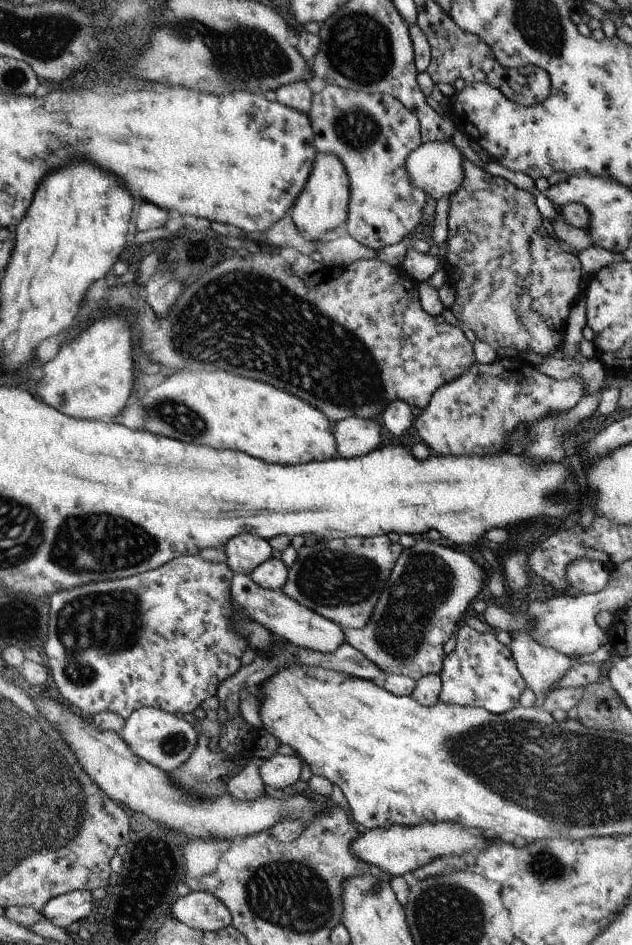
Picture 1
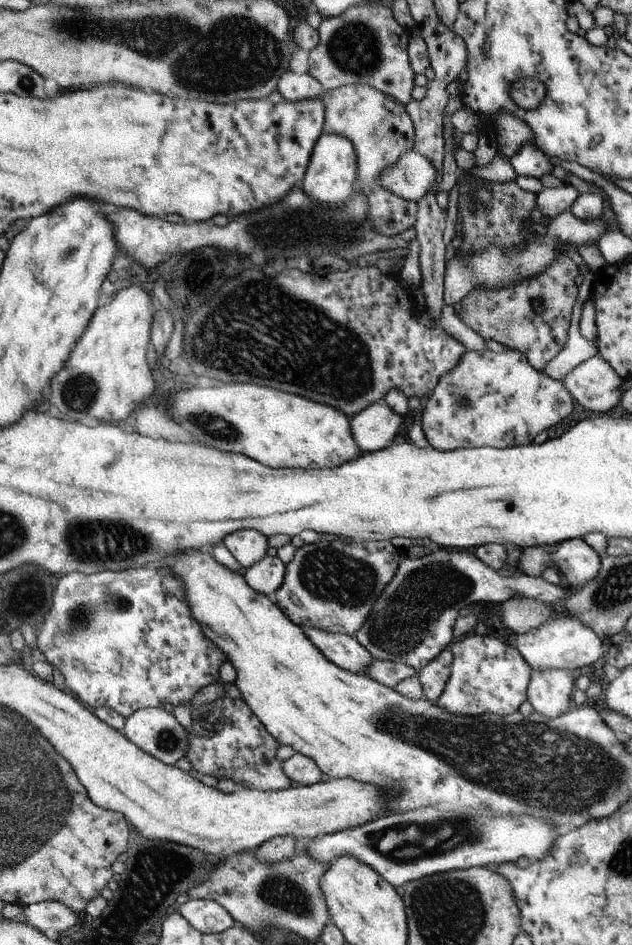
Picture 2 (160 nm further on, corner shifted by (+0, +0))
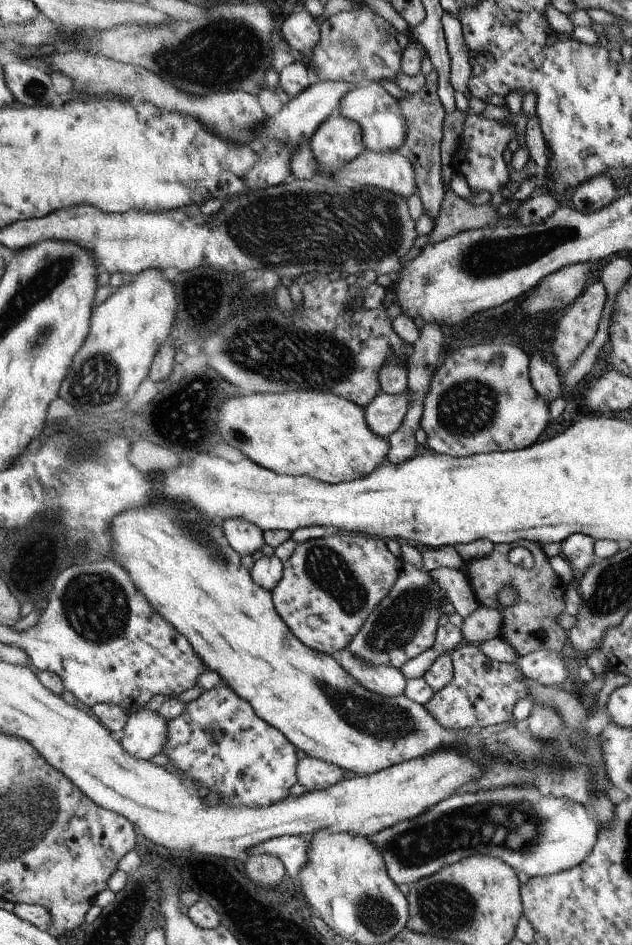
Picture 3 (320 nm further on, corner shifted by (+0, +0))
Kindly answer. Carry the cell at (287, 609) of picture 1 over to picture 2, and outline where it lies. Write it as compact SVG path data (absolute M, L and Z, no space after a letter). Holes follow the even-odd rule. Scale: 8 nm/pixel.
M302 628L307 637L325 654L328 660L348 672L366 675L367 669L375 660L365 645L354 636Z

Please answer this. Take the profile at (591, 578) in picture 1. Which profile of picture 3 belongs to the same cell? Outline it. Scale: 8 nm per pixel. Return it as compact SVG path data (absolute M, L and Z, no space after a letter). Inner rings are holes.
M574 533L561 542L564 558L569 560L573 570L586 572L587 568L596 562L595 539L584 533Z

